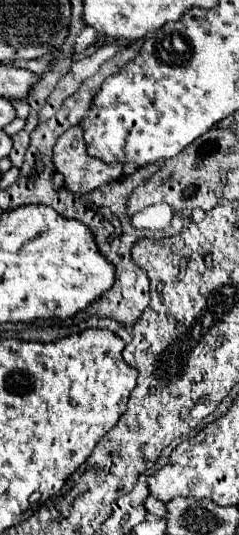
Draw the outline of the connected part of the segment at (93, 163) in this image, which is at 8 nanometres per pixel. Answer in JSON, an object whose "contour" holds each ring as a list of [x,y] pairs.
{"contour":[[[81,124],[69,128],[57,140],[53,148],[55,170],[63,174],[65,188],[75,194],[85,194],[95,188],[101,188],[123,176],[125,164],[105,164],[99,158],[89,158],[85,152]]]}

